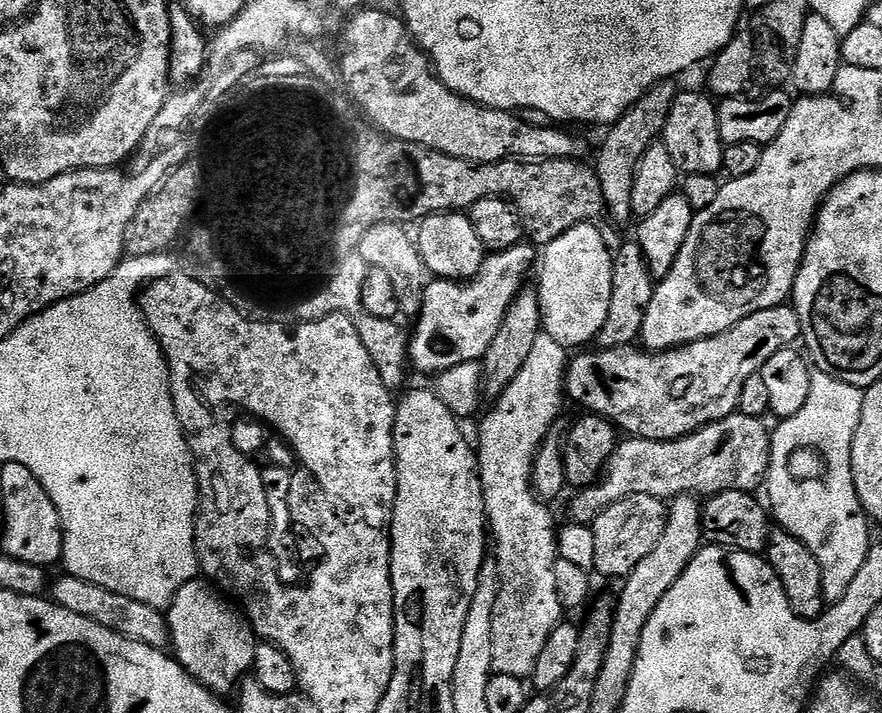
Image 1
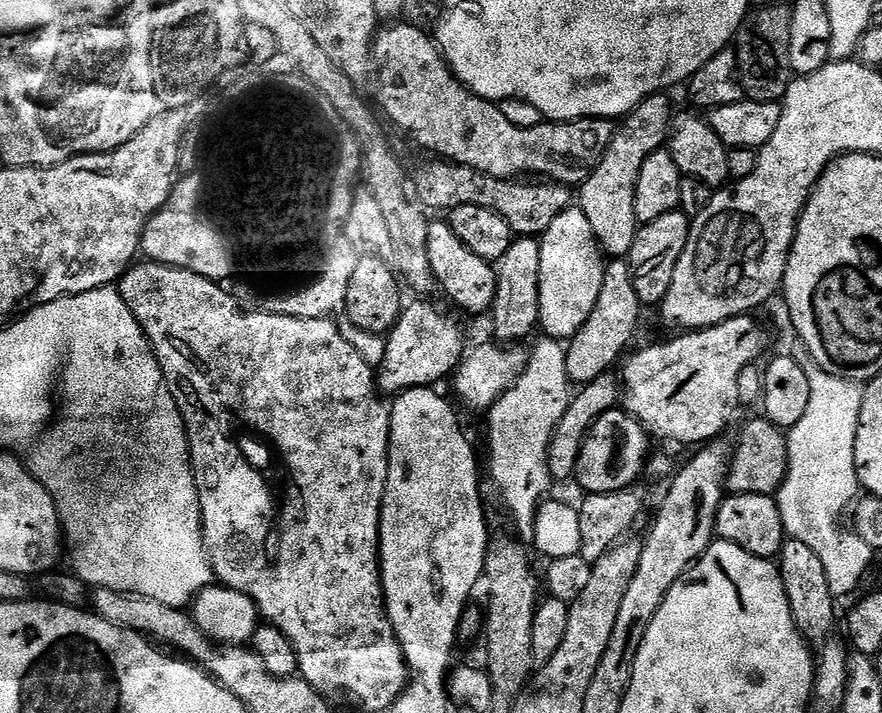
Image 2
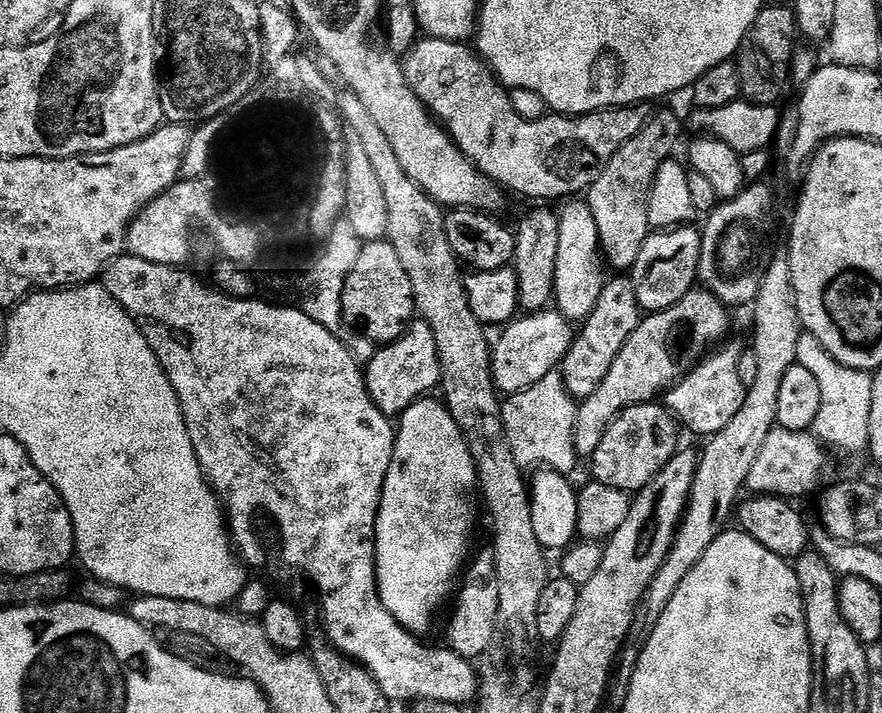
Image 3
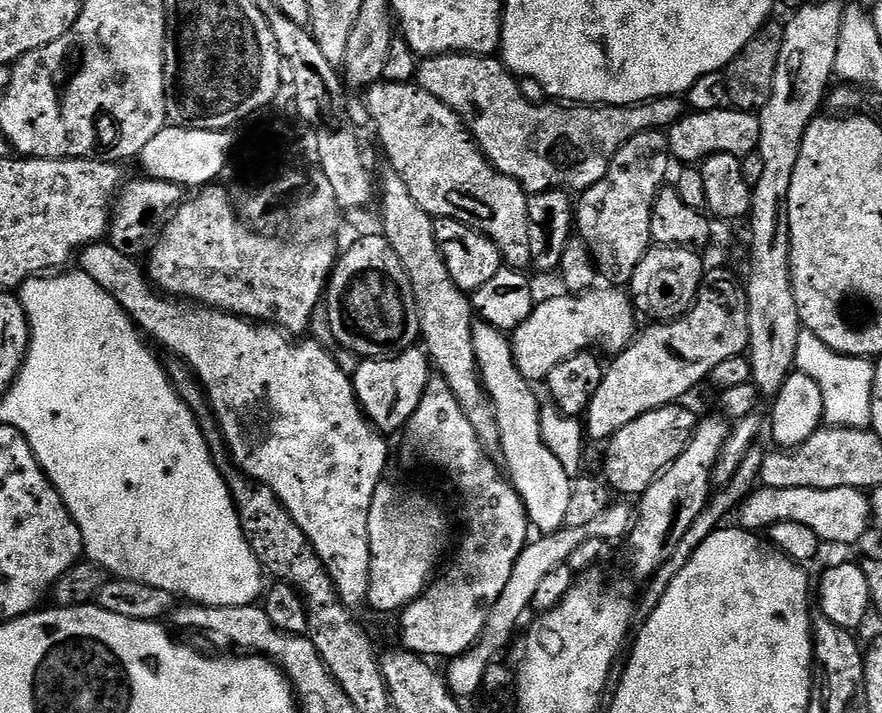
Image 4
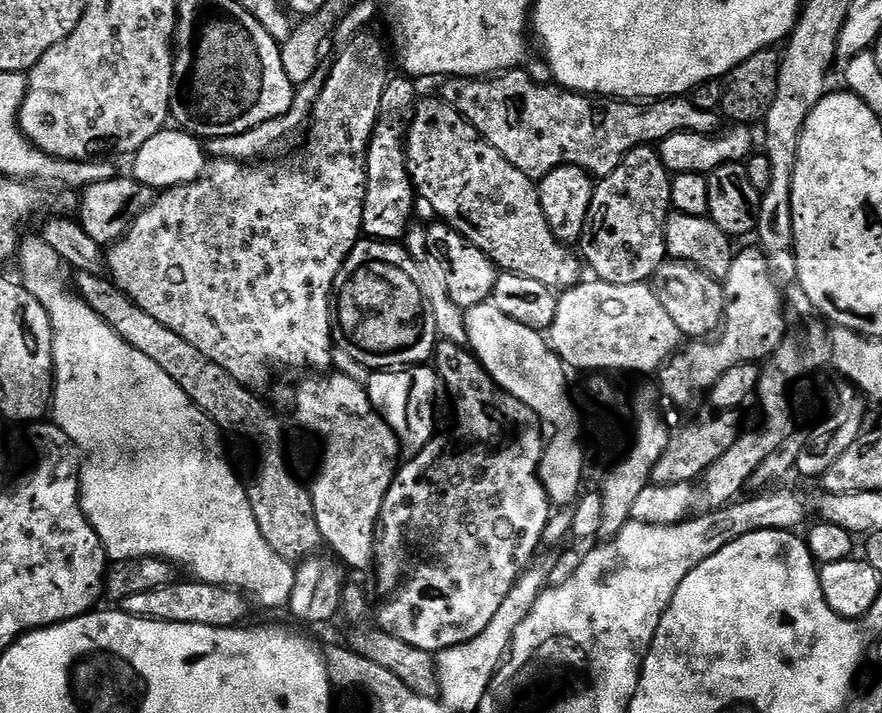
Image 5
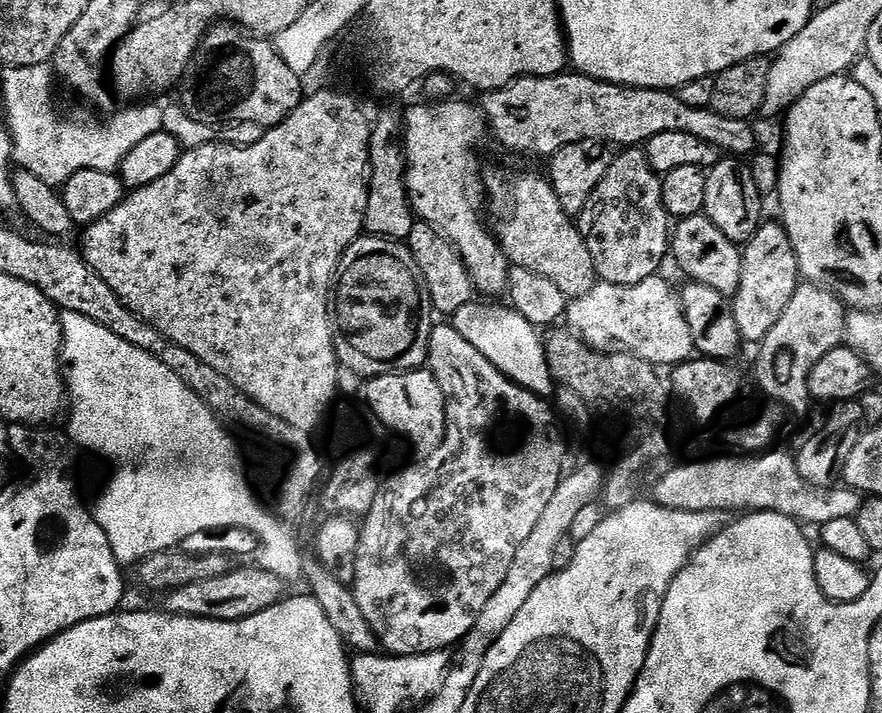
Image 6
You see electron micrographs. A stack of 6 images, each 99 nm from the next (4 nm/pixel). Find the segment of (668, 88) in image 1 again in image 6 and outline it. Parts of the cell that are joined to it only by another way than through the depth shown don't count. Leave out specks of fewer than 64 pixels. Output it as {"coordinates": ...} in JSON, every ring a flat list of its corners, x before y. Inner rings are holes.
{"coordinates":[[628,146,621,156,612,156,612,165,606,170,602,182,593,190,586,209,588,225,583,225,584,241,594,258,594,270,603,283,618,286,634,286,657,275,670,256,670,217,662,202,662,176,653,170,648,153,643,147]]}

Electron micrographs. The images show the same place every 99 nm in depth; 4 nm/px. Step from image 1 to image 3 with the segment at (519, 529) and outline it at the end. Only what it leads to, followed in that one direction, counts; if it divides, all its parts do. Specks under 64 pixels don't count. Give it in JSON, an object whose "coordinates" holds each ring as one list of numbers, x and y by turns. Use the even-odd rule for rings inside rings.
{"coordinates":[[559,371,546,374,542,382,534,382,525,392,509,395,503,401,500,418,504,422,504,437,521,469,536,470,543,466,561,474,572,474,578,463,574,446,577,407]]}

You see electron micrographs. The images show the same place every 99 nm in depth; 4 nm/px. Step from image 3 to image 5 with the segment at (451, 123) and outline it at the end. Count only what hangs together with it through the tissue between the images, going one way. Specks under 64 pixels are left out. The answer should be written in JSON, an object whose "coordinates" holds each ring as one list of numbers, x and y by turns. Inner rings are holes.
{"coordinates":[[524,70,502,72,491,76,453,76,443,81,442,98,458,114,462,114,510,162,518,166,522,174,539,182,543,176,550,174,563,164,573,164,591,172,593,177,608,176,620,164,620,159,630,150,655,145,670,138,670,134,679,132,715,133,722,121,719,111,698,110,690,98,684,96,665,96,659,100,637,102,635,100,614,100,599,96,586,96,583,92,570,92,559,86,539,85,529,78]]}

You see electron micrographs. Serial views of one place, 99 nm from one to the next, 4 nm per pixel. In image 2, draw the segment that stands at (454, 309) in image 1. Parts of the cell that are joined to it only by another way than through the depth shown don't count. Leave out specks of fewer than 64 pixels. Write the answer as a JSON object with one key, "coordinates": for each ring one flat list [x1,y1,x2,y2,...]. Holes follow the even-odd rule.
{"coordinates":[[416,298,409,308,407,305,401,311,398,322,392,331,387,333,386,358,382,360,378,369,378,388,381,393,399,394,411,388,431,388,439,385,439,380,444,380,447,376,449,379,455,373,456,369,460,367,460,361,466,355,463,330,446,313,439,312,434,305,427,304,424,300,427,299]]}

